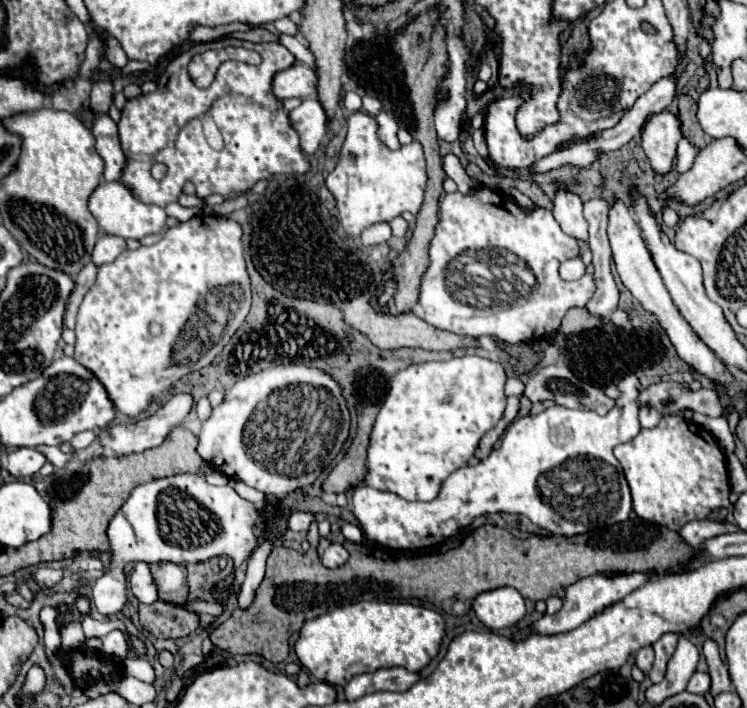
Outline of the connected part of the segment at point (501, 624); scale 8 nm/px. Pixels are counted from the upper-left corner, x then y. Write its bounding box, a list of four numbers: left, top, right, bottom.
[472,586,526,630]

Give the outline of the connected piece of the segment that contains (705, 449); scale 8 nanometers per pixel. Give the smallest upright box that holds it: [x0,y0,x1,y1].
[614,414,730,530]

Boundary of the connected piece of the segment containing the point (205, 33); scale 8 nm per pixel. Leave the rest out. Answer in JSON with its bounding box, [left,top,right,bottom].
[189,22,253,43]

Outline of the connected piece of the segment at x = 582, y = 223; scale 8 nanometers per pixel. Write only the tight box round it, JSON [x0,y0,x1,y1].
[552,186,588,240]

